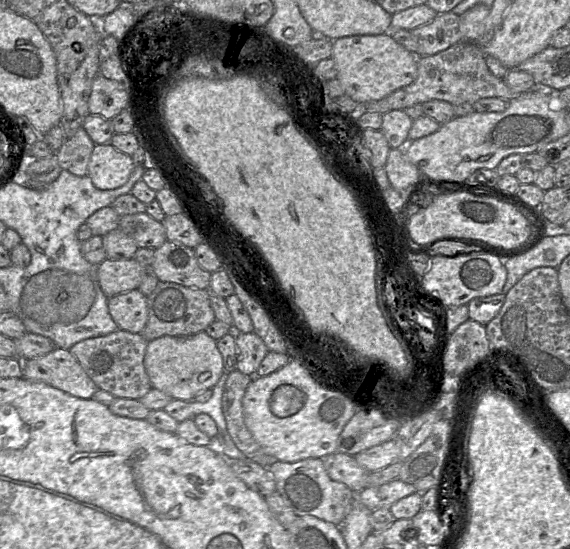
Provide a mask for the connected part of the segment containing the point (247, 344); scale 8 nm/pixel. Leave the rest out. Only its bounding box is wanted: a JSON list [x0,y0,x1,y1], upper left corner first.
[236,332,268,376]

